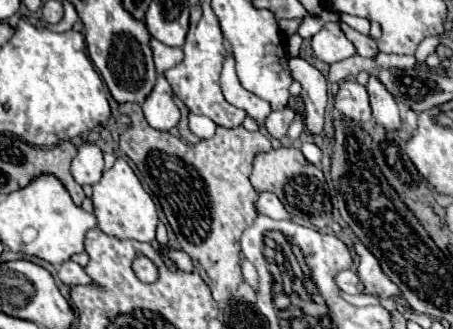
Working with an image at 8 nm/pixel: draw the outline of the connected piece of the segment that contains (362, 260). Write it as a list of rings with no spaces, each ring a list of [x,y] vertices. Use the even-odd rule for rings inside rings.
[[[356,243],[354,251],[358,255],[358,275],[360,275],[362,283],[368,287],[366,293],[376,291],[376,295],[400,297],[398,287],[380,271],[380,265],[376,263],[376,257],[362,243]]]

